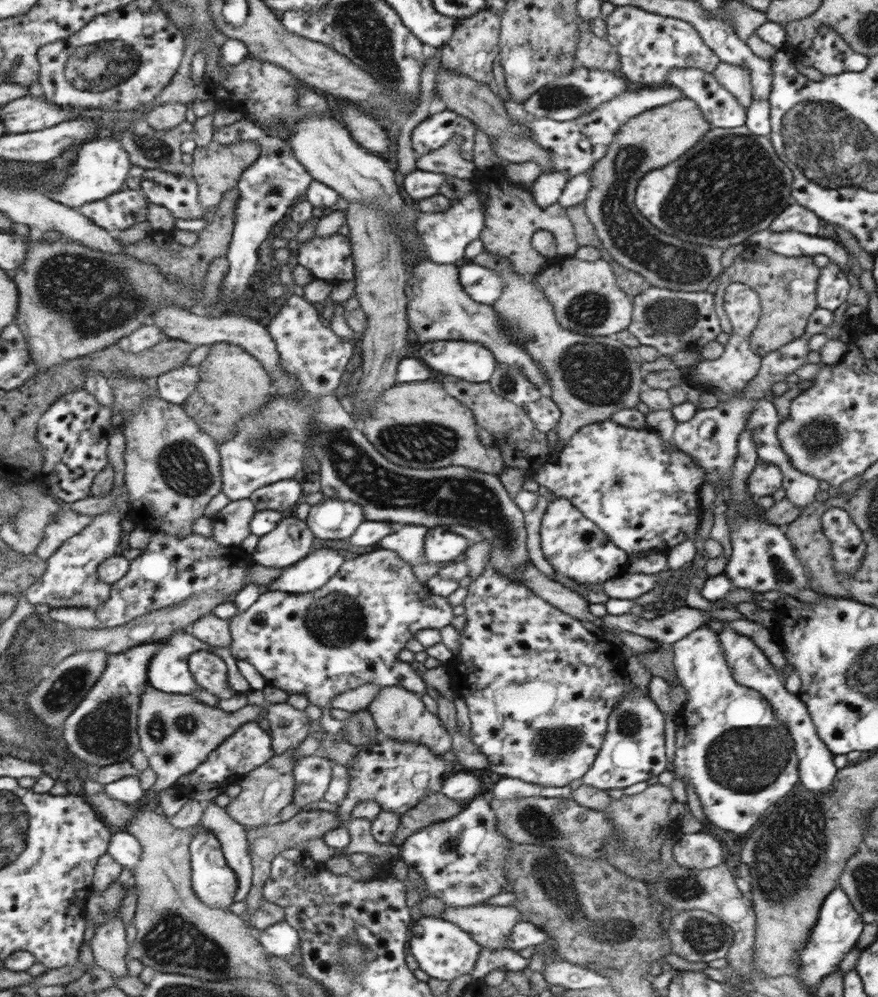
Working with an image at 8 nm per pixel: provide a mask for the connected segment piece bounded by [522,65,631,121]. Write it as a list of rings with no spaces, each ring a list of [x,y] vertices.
[[[576,65],[565,77],[553,80],[545,84],[540,91],[531,94],[522,106],[533,117],[555,121],[575,120],[579,116],[585,116],[587,112],[596,111],[601,104],[607,104],[617,96],[621,96],[623,92],[629,90],[630,85],[622,76],[611,70],[585,69]]]

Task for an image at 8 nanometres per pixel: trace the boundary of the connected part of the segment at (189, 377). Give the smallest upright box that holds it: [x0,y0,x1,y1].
[157,364,201,405]

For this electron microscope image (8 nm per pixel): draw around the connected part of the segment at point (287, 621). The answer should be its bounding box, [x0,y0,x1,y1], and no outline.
[230,549,453,736]

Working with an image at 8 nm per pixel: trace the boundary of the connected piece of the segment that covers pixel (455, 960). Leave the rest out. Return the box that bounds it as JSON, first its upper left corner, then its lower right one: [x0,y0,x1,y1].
[408,917,481,981]

